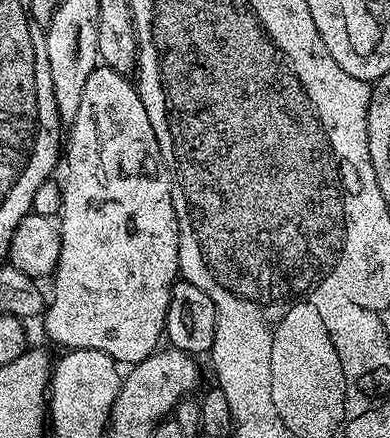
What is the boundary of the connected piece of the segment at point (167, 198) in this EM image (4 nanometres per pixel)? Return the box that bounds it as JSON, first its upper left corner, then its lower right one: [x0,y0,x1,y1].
[44,64,180,364]

